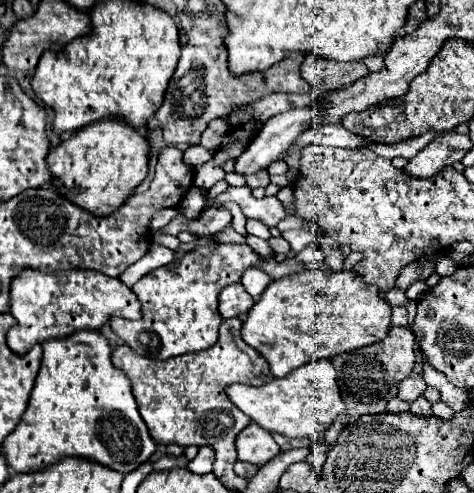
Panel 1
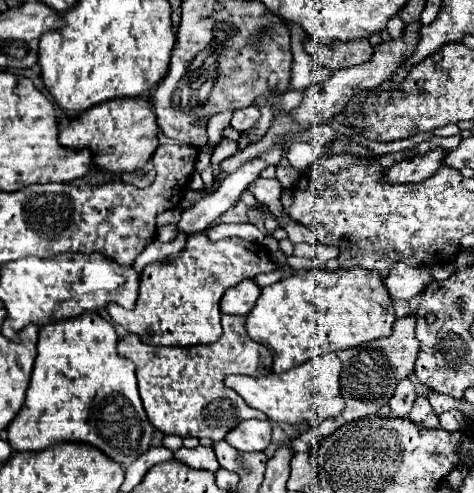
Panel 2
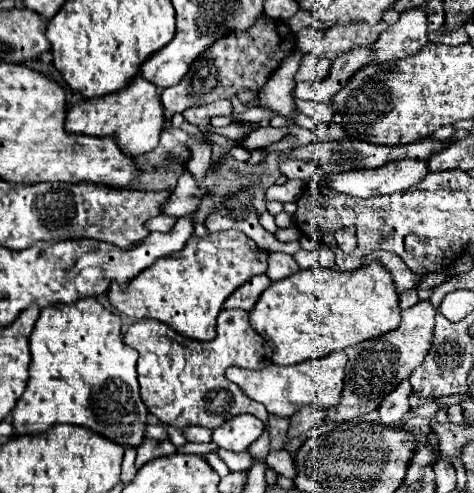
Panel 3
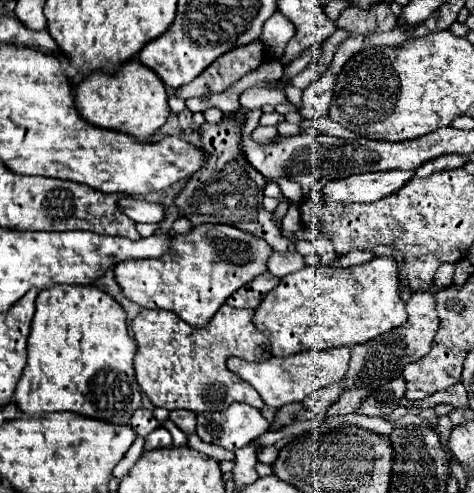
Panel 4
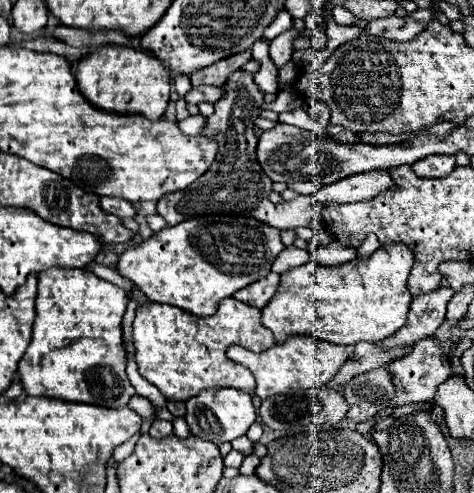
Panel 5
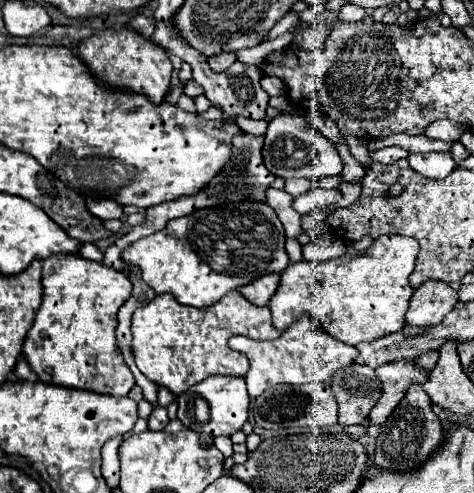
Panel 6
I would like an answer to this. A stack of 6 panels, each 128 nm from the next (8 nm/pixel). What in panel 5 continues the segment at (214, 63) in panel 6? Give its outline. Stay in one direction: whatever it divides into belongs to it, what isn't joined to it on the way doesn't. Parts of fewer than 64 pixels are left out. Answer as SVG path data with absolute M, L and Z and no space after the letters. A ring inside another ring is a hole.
M244 50L240 54L234 54L234 56L228 56L216 64L210 64L208 68L200 68L196 72L190 74L190 80L192 80L192 86L198 86L198 84L212 84L212 86L222 86L224 84L224 78L228 78L232 72L240 70L244 66L244 62L248 62L252 56L250 56L250 50Z

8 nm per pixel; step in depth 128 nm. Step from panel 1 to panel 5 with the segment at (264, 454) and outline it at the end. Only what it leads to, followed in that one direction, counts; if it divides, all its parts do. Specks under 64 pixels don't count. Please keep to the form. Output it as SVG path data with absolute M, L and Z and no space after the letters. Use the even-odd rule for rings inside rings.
M206 388L200 394L188 398L184 402L186 406L186 422L194 436L200 436L202 440L210 440L214 444L232 442L238 436L244 436L250 424L256 420L256 410L252 406L252 396L248 392L236 390L236 388Z

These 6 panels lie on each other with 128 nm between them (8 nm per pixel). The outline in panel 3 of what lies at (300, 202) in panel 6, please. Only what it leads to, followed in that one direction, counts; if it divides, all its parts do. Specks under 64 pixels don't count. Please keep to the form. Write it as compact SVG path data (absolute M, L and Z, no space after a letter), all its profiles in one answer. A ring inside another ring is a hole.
M400 160L374 170L352 170L340 176L330 176L326 182L332 190L354 196L372 198L394 192L404 192L420 182L428 174L428 162L424 160Z

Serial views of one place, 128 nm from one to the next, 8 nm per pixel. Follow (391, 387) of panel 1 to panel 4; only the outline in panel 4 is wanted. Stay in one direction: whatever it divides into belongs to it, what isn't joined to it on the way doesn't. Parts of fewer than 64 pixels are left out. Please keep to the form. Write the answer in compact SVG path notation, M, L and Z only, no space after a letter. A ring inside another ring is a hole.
M418 292L412 294L410 300L406 302L406 312L408 320L406 324L398 326L396 330L386 332L384 336L378 336L366 344L358 344L352 348L352 360L350 360L350 370L346 372L346 392L340 396L338 402L334 402L328 408L328 416L344 416L350 412L358 410L360 400L374 388L378 388L384 380L392 380L402 374L404 364L418 360L420 356L428 354L428 348L432 344L432 338L438 328L438 312L436 312L436 296L434 292Z

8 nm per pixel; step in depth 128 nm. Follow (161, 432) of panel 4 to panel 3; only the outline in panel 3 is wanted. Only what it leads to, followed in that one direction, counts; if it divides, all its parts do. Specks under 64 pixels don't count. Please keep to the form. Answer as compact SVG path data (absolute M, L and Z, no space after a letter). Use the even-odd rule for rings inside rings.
M144 438L144 442L142 442L140 448L138 448L138 454L136 454L136 468L140 468L142 464L150 462L152 458L168 456L168 454L174 454L174 452L176 452L176 446L174 446L170 440Z

